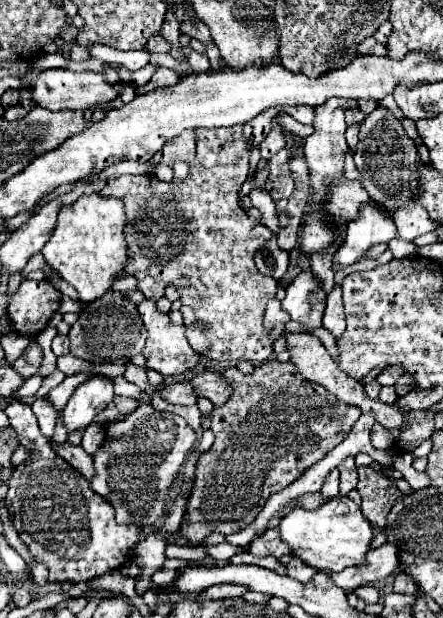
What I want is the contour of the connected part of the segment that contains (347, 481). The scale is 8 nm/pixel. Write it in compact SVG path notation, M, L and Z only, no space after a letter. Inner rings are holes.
M347 457L339 463L337 467L341 471L341 489L339 495L347 495L351 489L357 487L357 467L355 467L355 457Z

